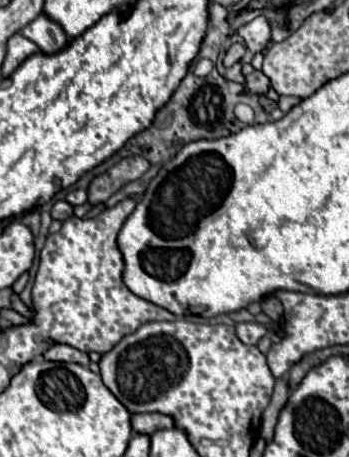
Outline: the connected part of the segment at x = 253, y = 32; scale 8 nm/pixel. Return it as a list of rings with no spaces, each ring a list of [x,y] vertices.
[[[265,17],[253,19],[251,23],[243,25],[237,33],[245,39],[247,49],[249,49],[251,53],[265,51],[265,47],[267,47],[269,41],[271,41],[271,37],[269,37],[269,23],[267,23]]]

